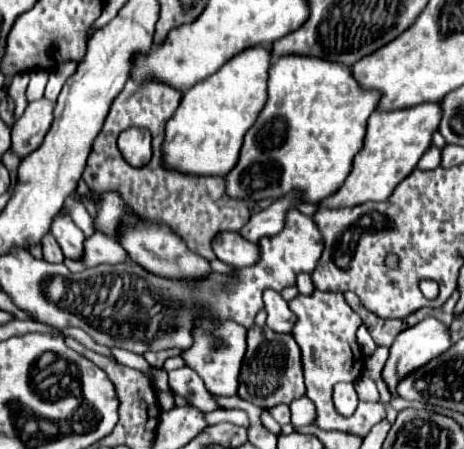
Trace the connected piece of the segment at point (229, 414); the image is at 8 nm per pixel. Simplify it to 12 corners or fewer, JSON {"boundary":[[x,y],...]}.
{"boundary":[[238,409],[206,413],[208,425],[228,421],[250,427],[248,415]]}

